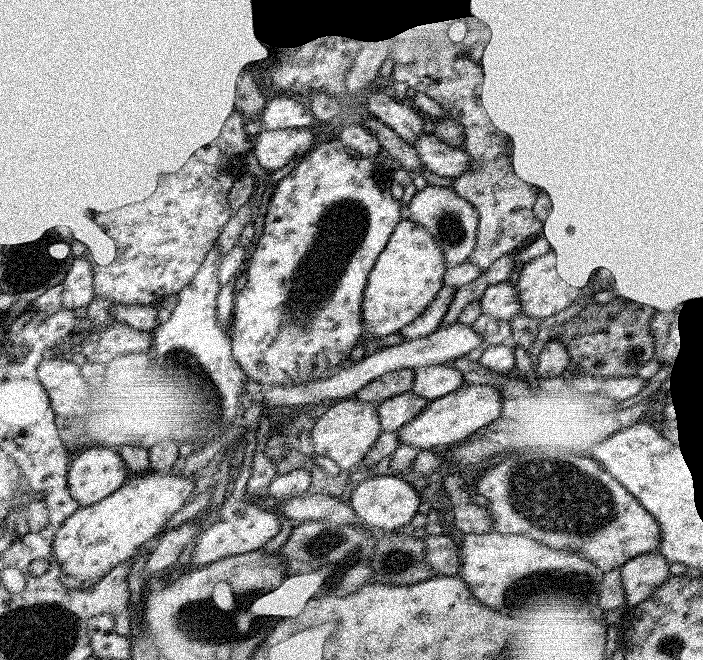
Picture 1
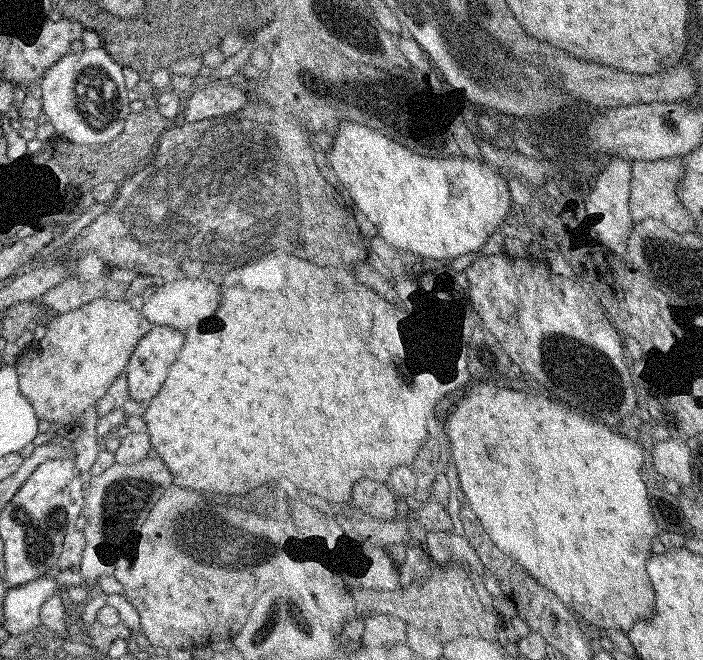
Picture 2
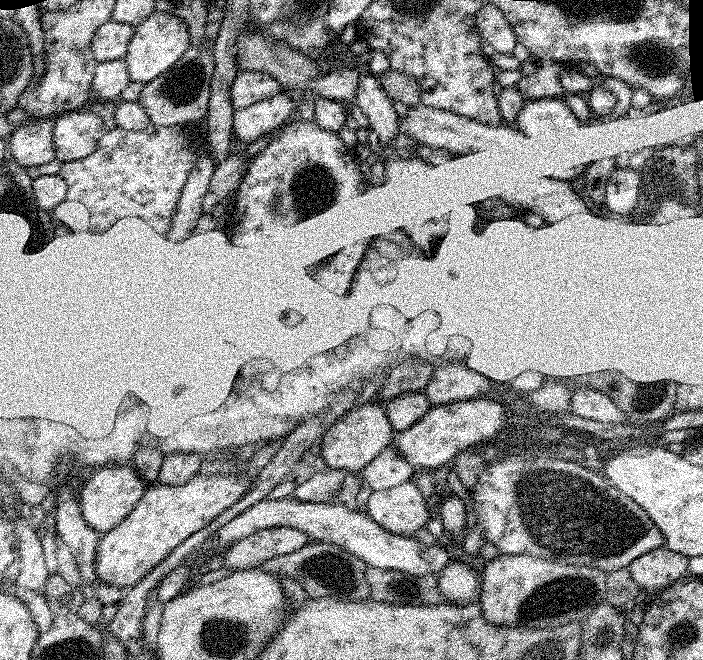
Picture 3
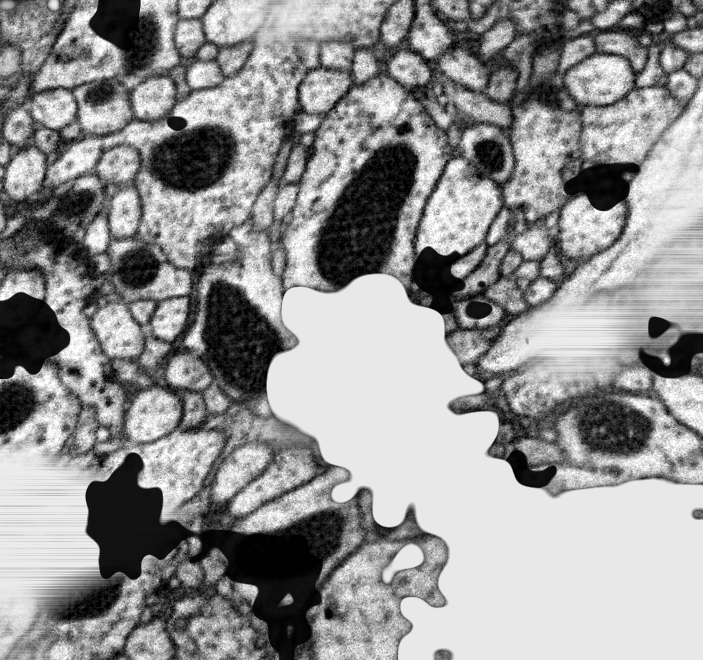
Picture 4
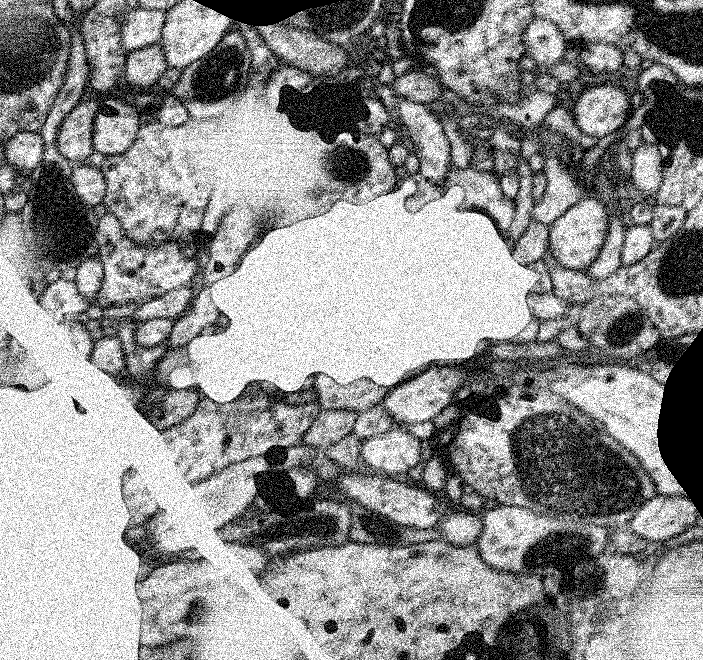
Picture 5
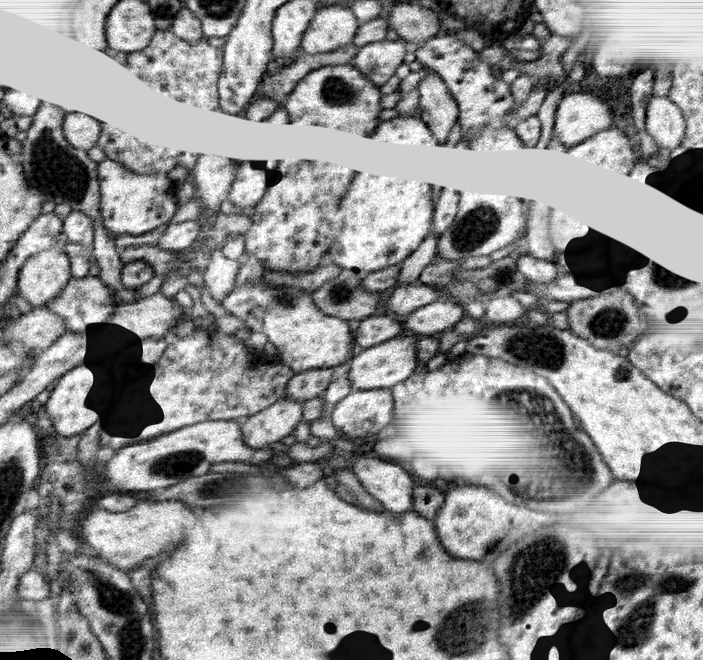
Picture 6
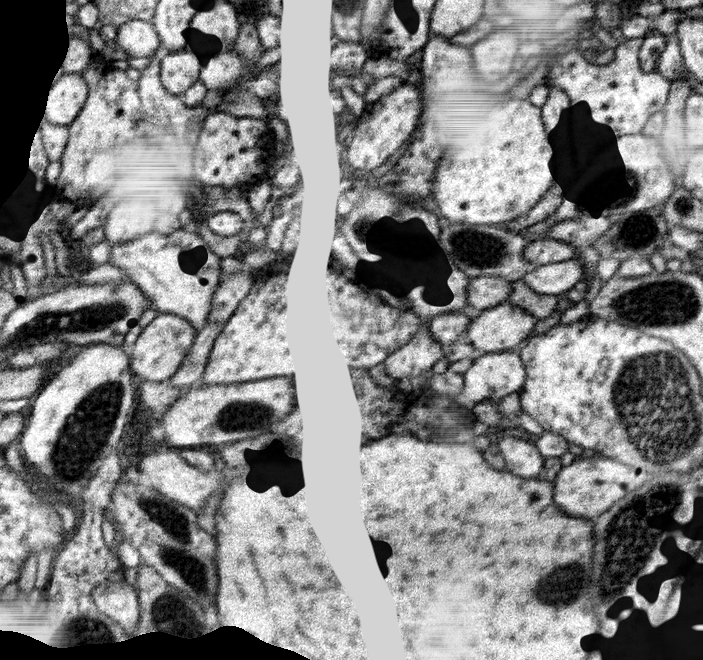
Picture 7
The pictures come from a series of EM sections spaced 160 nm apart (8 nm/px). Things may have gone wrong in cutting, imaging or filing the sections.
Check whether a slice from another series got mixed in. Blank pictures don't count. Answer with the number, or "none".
2

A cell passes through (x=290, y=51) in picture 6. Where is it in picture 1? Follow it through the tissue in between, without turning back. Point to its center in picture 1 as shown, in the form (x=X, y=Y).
(x=283, y=113)

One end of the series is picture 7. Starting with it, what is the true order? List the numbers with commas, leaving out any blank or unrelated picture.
7, 6, 5, 3, 1, 4

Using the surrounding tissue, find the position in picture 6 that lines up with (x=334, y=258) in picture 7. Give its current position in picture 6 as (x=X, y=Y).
(x=207, y=310)

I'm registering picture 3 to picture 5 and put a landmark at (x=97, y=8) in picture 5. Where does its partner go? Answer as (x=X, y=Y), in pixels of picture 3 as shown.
(x=62, y=19)

